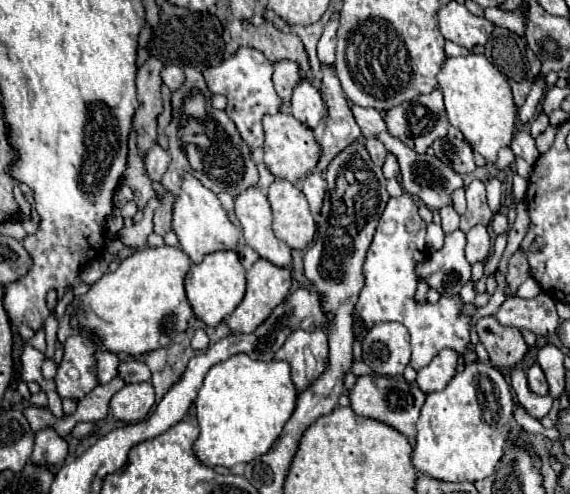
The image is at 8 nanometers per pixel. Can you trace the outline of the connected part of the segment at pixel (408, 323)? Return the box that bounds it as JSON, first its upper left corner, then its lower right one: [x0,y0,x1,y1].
[356,194,470,370]

